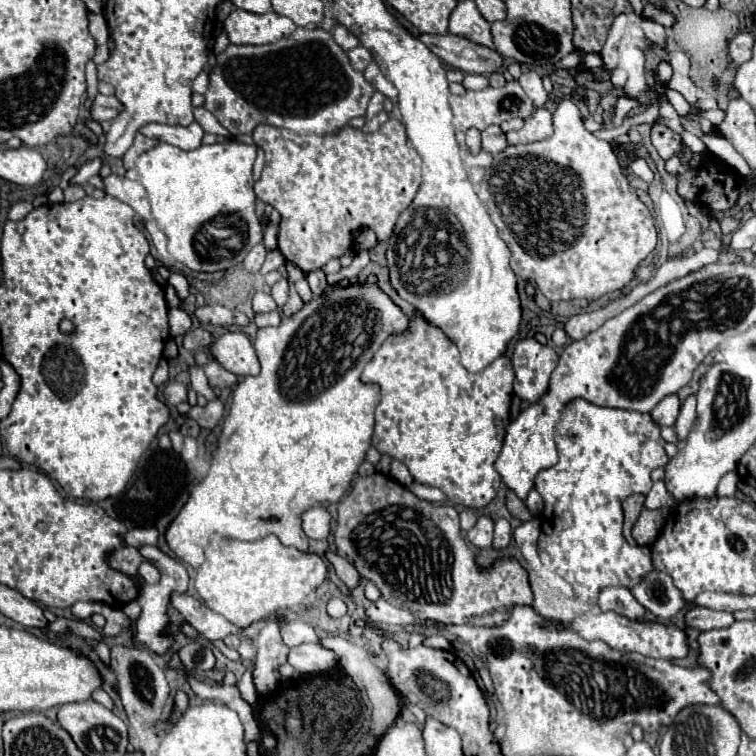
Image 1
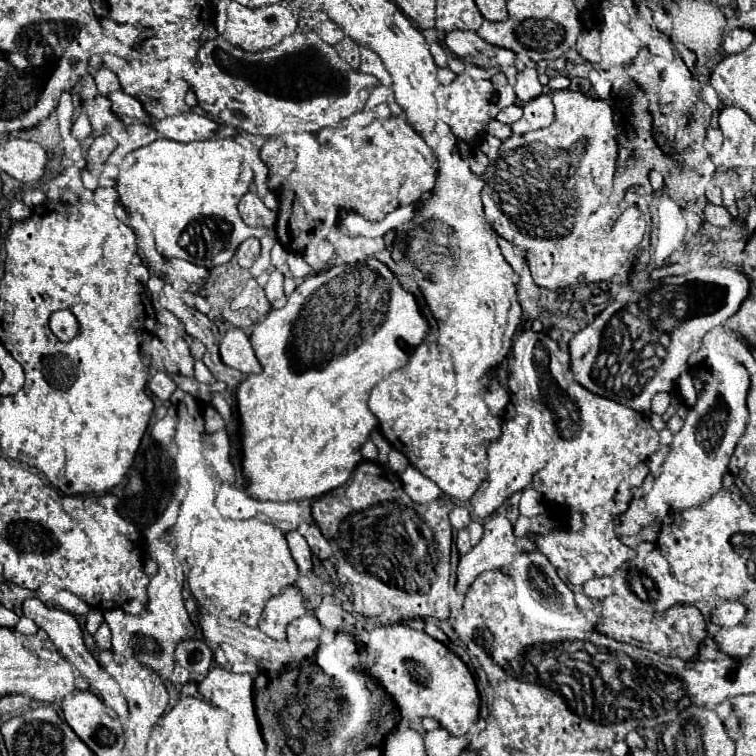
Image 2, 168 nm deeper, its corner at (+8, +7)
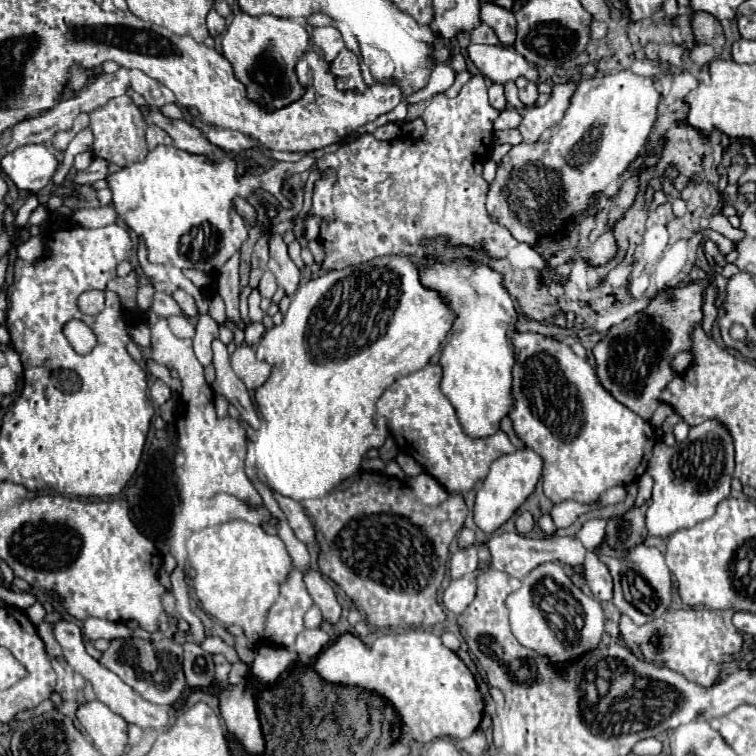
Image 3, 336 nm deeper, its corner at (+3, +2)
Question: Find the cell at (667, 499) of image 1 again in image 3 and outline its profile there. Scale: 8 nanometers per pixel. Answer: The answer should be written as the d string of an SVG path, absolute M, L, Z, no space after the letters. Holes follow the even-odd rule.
M644 473L640 479L638 479L638 497L636 497L636 505L642 507L652 495L652 477L648 473Z

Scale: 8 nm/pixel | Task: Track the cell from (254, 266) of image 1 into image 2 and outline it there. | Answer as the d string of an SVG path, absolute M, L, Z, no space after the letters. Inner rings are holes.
M247 238L243 244L239 244L237 254L235 254L241 268L249 268L257 256L259 256L259 240L257 238Z

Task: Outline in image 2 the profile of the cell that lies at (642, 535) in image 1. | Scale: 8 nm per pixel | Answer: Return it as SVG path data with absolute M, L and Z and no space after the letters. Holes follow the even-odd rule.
M633 498L629 510L617 518L617 534L619 536L637 534L641 528L645 528L651 522L655 522L655 516L651 516L647 512L645 500L643 498Z

